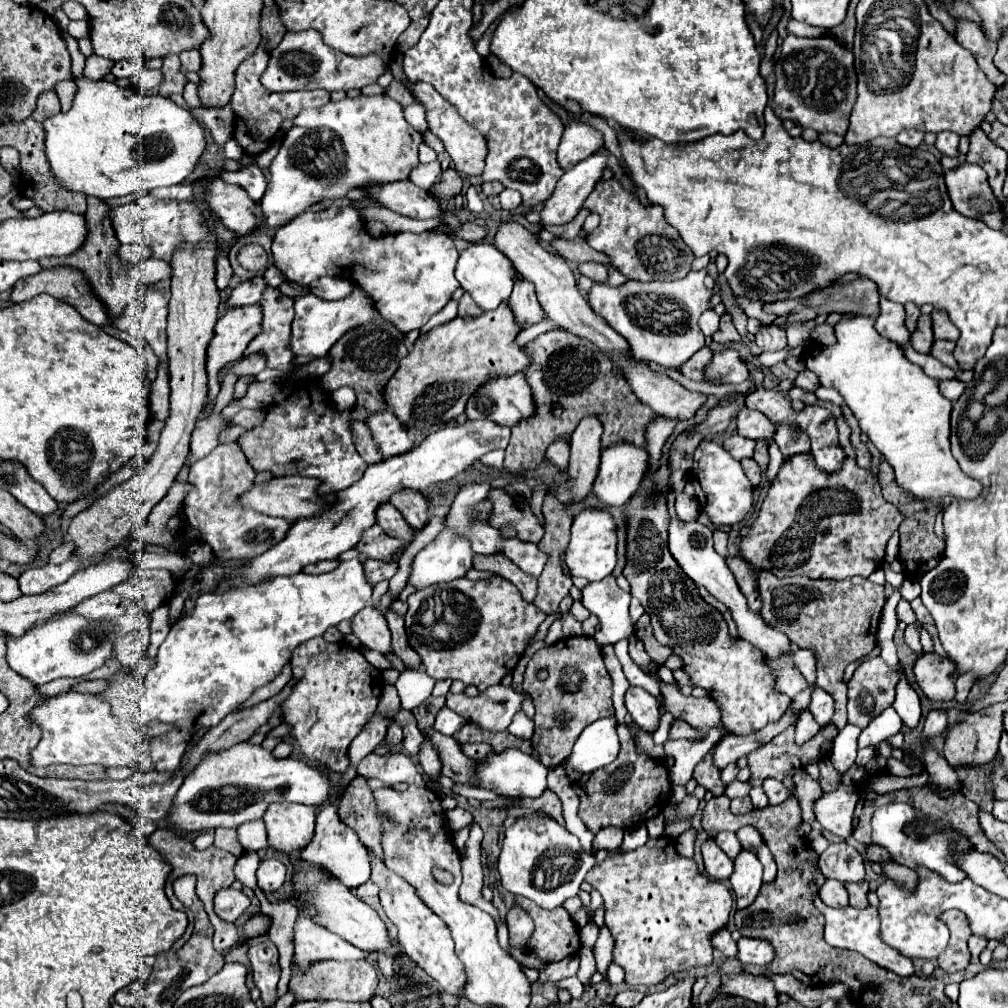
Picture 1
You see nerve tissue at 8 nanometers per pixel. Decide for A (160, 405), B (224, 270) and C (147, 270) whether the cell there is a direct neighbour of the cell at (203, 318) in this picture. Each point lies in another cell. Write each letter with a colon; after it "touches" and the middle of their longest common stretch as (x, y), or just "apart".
A: touches (170, 389)
B: touches (215, 273)
C: touches (170, 269)

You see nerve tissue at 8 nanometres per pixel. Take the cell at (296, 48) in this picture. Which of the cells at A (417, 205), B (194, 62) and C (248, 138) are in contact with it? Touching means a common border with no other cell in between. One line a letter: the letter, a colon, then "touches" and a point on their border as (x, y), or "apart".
A: apart
B: apart
C: touches (286, 91)

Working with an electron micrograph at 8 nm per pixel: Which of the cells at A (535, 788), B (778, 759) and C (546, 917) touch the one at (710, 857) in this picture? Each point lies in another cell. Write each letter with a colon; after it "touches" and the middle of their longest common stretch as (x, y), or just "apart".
A: apart
B: apart
C: apart

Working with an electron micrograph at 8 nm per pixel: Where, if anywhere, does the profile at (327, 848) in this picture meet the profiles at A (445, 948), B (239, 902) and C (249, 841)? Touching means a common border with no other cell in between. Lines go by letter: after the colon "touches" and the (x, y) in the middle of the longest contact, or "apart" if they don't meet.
A: touches (370, 865)
B: apart
C: apart

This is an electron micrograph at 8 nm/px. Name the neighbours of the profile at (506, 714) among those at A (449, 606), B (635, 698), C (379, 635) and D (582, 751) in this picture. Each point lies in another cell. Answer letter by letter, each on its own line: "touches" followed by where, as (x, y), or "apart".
A: touches (489, 686)
B: apart
C: apart
D: apart

